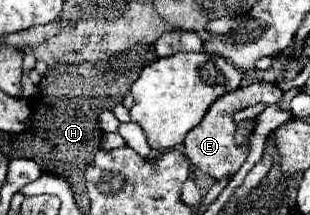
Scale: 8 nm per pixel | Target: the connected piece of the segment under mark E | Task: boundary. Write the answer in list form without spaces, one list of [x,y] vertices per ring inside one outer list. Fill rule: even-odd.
[[[256,82],[256,84],[250,84],[246,88],[238,88],[234,90],[234,94],[226,94],[226,98],[220,98],[218,102],[214,102],[214,106],[208,110],[202,126],[194,128],[188,136],[186,136],[186,142],[184,142],[184,150],[186,150],[186,156],[188,160],[200,168],[204,174],[208,174],[210,178],[218,180],[218,178],[224,178],[224,176],[232,176],[238,172],[238,168],[244,164],[246,156],[248,156],[248,142],[244,146],[236,146],[234,144],[234,130],[236,130],[236,124],[232,120],[232,114],[238,112],[240,108],[246,108],[246,106],[254,106],[256,102],[266,102],[266,104],[276,104],[280,102],[282,98],[282,92],[268,84],[268,82]]]

